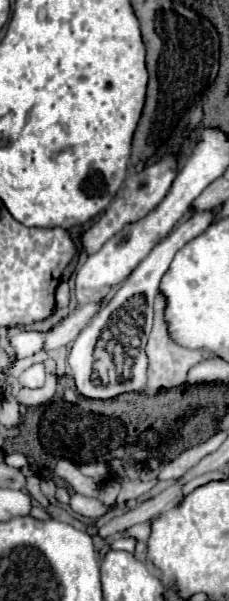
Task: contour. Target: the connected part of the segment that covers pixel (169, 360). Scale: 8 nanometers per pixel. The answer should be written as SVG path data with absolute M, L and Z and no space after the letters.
M162 298L154 302L154 328L146 344L148 356L148 382L146 390L156 394L162 386L174 388L186 382L188 370L202 360L202 352L188 350L170 340L166 334L166 322L162 322Z

